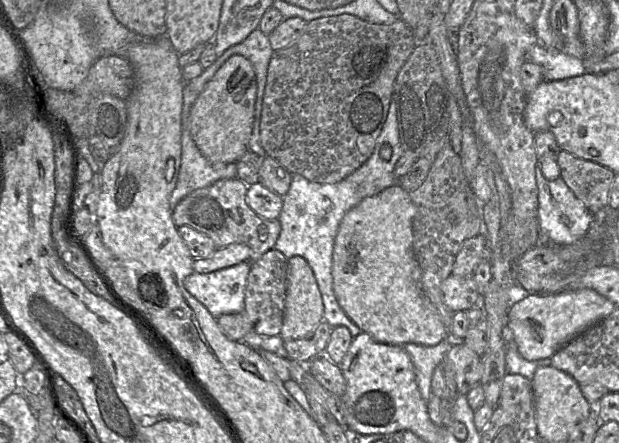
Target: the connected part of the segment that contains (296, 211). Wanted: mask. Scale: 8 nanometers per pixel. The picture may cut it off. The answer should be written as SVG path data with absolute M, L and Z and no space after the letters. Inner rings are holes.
M392 94L387 117L376 139L371 156L364 164L341 181L334 184L321 184L311 182L300 174L291 174L290 188L283 197L283 207L278 217L281 230L274 249L280 251L287 259L300 256L308 262L322 296L323 320L331 327L342 325L347 327L353 337L363 331L340 307L334 294L332 277L334 242L340 222L348 210L360 203L364 198L373 196L387 187L399 184L399 177L395 175L394 167L404 151L399 139L396 116L396 101ZM384 144L388 144L392 148L388 160L380 156L380 149Z

